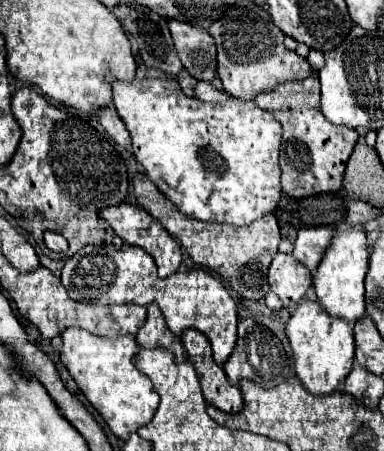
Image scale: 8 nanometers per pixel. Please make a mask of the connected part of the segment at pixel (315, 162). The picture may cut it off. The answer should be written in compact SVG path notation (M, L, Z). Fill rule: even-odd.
M312 73L300 81L284 81L274 89L256 95L254 103L260 109L270 111L284 129L280 147L282 167L282 191L288 197L308 197L318 193L334 193L342 187L342 175L346 161L358 141L358 133L344 125L330 123L320 111L320 83Z

